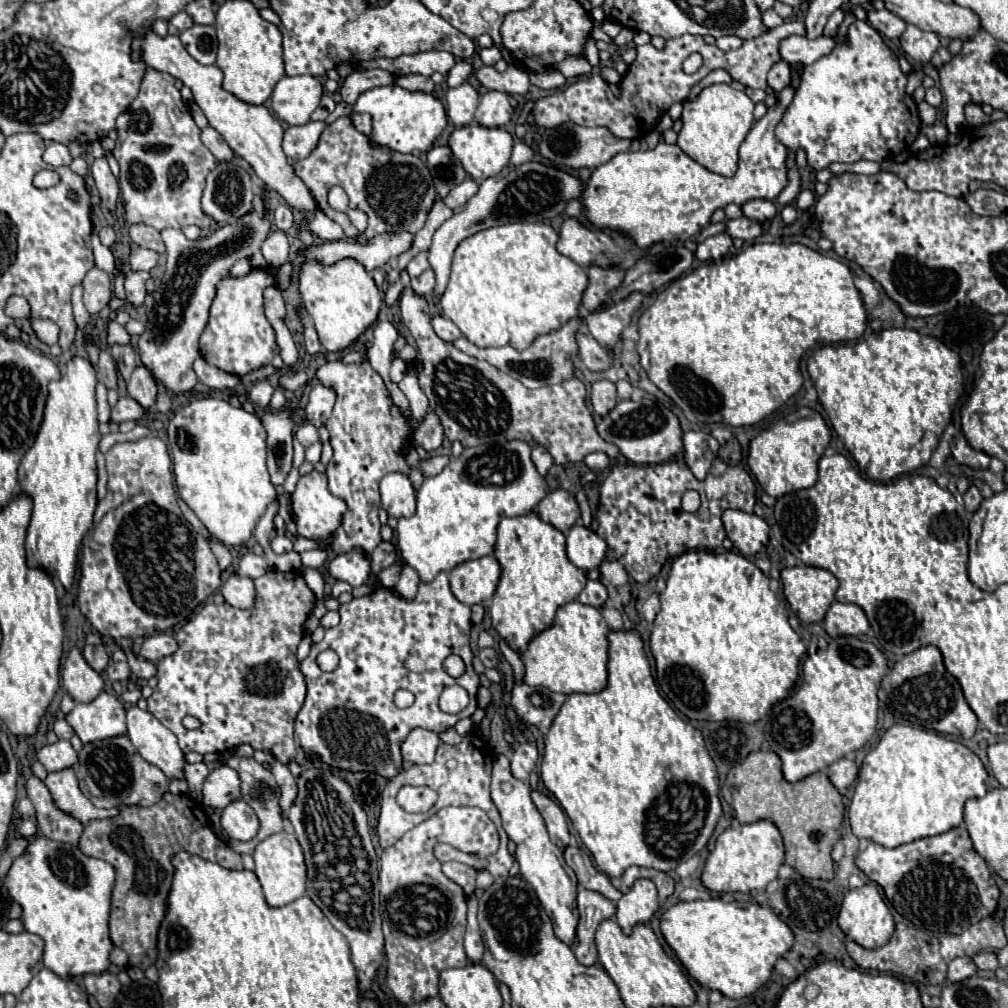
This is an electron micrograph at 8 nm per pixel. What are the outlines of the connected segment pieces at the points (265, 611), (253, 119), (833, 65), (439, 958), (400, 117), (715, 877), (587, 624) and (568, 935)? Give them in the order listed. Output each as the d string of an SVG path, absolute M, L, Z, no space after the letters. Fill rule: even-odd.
M267 571L263 577L254 580L256 597L251 609L237 609L229 603L215 605L205 603L203 609L175 633L179 651L157 663L157 689L147 699L147 711L153 713L177 739L179 747L189 753L223 753L231 751L241 743L249 743L253 749L269 749L279 761L287 763L295 757L293 725L295 717L305 701L305 677L299 669L295 657L297 645L305 633L305 621L315 605L315 595L305 585L301 571ZM247 683L265 683L261 685L265 693L251 693ZM193 715L201 721L197 731L183 727L183 717Z
M149 33L145 39L135 41L133 59L139 59L139 57L145 59L145 63L149 67L169 73L175 79L181 79L183 85L187 85L193 91L193 99L201 107L205 117L209 119L209 125L221 133L221 137L227 141L227 145L239 157L243 157L253 167L257 177L261 177L271 191L277 191L289 207L293 207L301 213L311 213L317 209L313 195L309 193L305 183L295 175L293 167L287 163L287 157L283 155L283 147L281 147L283 127L277 121L277 117L273 117L267 111L265 105L245 103L245 101L237 99L235 95L231 95L229 91L225 91L223 89L223 71L217 65L201 65L199 61L195 61L185 51L181 39L175 35L167 35L167 37L159 39L159 35ZM139 47L143 49L143 55L139 55Z
M855 21L849 25L847 45L837 45L829 55L819 61L803 67L801 85L795 91L791 105L787 107L783 119L779 121L775 135L789 149L789 185L779 193L777 203L789 205L800 192L801 175L795 167L795 151L803 147L811 153L807 156L808 164L816 171L828 168L831 163L857 163L861 159L891 159L893 155L909 149L919 137L919 113L917 103L911 95L905 95L907 77L899 69L895 53L883 43L881 35L867 23Z
M443 807L439 813L407 831L381 855L381 915L387 951L387 987L403 1005L437 997L439 973L447 967L465 967L465 895L457 883L447 879L435 859L435 845L449 843L463 853L479 857L499 849L499 835L485 811L475 807Z
M395 85L365 91L363 95L359 95L359 99L351 109L355 113L369 113L373 117L373 133L371 133L373 143L387 145L399 153L429 151L433 141L447 127L447 113L435 95L423 91L407 91Z
M757 821L749 825L729 827L717 837L717 845L705 861L701 883L709 891L719 893L763 891L773 879L777 879L781 863L783 863L783 839L771 821Z
M569 601L559 607L555 623L535 635L521 653L525 661L523 681L557 693L597 693L607 683L607 633L609 627L599 609Z
M497 755L493 763L493 781L491 781L491 799L497 805L503 821L503 829L507 831L509 839L517 843L517 861L521 865L521 875L523 879L535 889L543 909L551 917L555 937L567 945L575 943L575 927L579 925L579 911L575 907L575 891L577 891L577 879L571 867L565 865L563 851L551 843L543 817L535 809L531 801L531 789L525 781L519 781L511 775L509 771L509 759L505 755ZM503 783L509 783L511 789L505 793Z

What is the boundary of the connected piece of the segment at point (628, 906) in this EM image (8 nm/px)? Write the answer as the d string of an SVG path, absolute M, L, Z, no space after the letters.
M637 879L629 893L617 901L615 919L625 933L631 933L633 925L649 923L651 915L657 911L657 887L651 879Z

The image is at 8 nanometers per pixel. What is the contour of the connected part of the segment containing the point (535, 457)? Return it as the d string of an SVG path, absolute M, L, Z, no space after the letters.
M534 447L532 448L531 459L533 463L535 463L537 471L539 471L542 476L546 476L551 467L551 463L553 463L553 461L551 461L551 455L549 455L543 447Z

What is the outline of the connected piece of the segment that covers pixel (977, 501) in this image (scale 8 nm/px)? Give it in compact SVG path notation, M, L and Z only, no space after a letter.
M969 485L969 489L963 495L963 501L965 501L965 509L967 511L975 511L981 505L983 495L981 495L981 491L975 485Z

